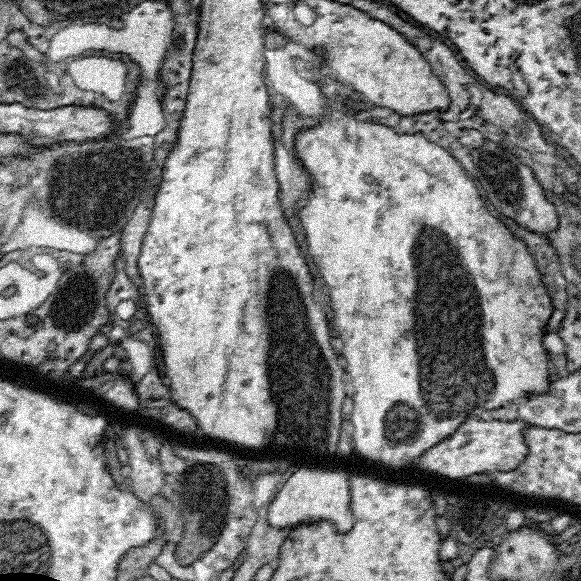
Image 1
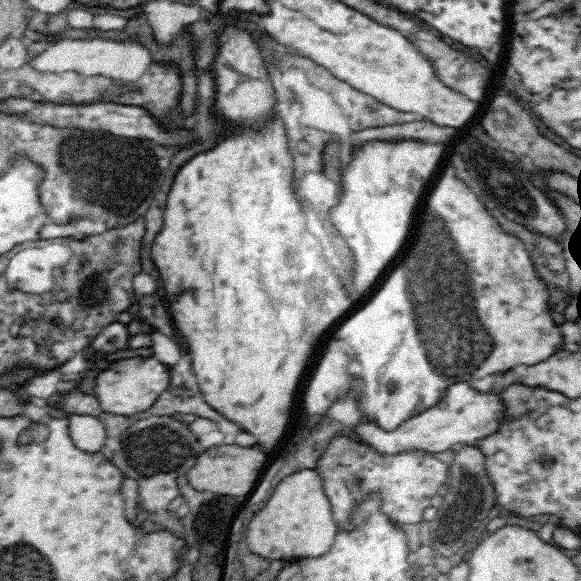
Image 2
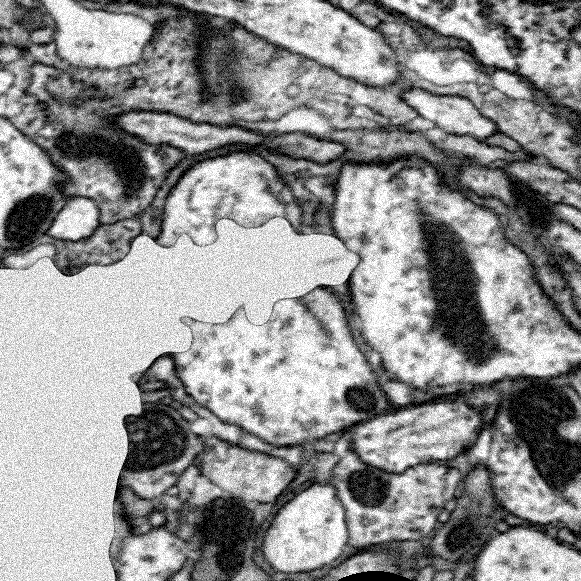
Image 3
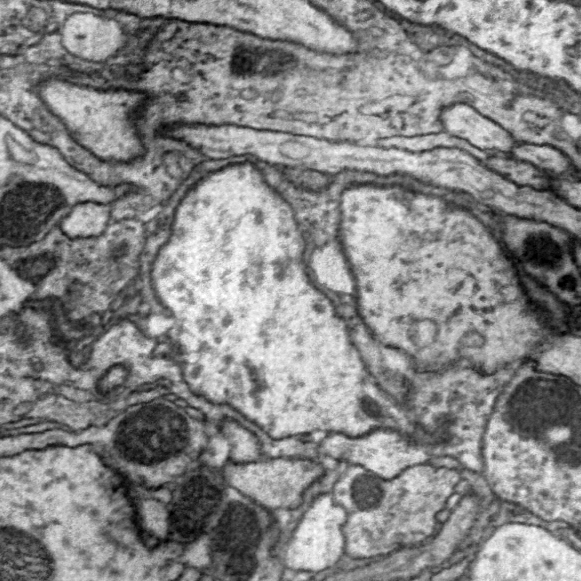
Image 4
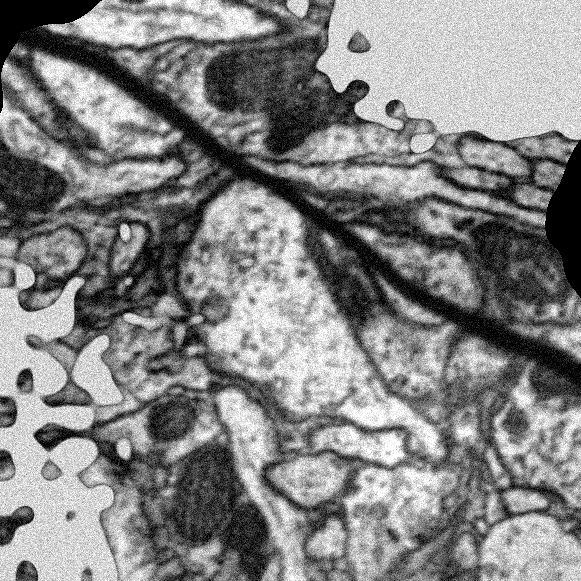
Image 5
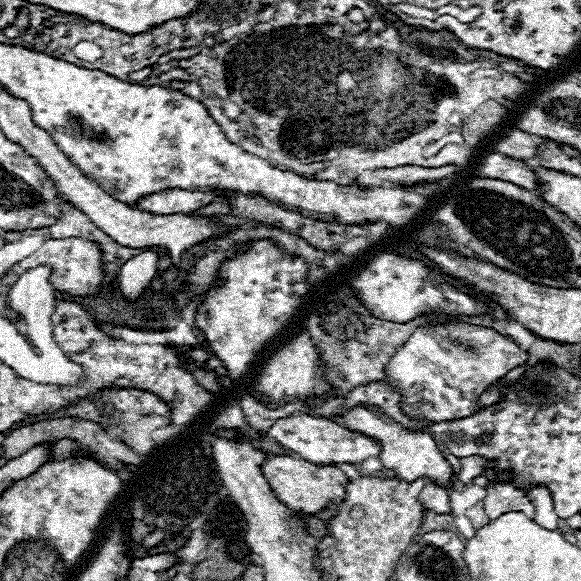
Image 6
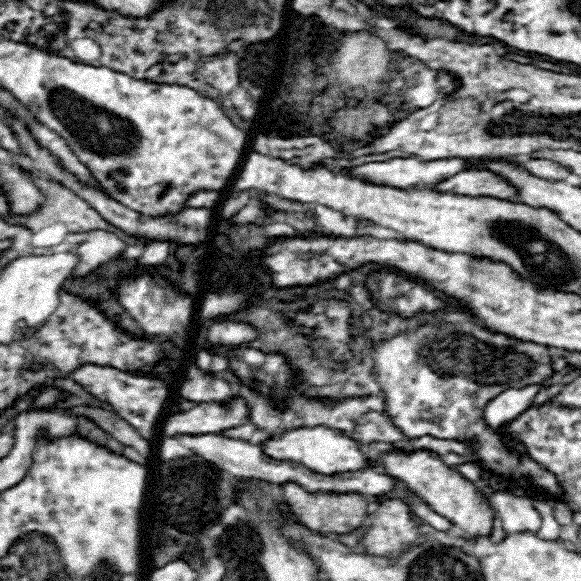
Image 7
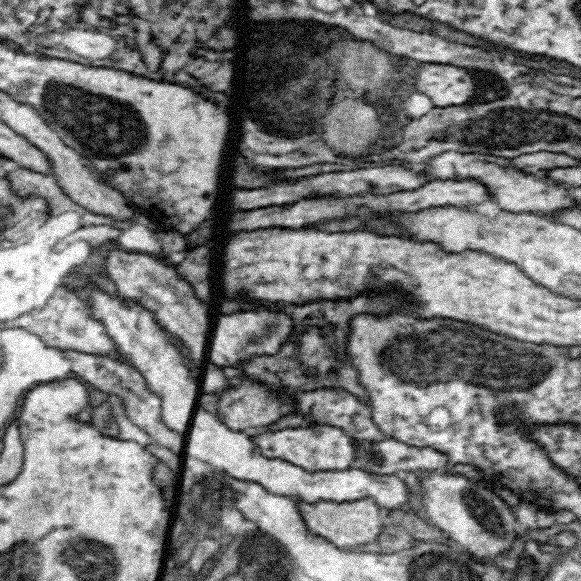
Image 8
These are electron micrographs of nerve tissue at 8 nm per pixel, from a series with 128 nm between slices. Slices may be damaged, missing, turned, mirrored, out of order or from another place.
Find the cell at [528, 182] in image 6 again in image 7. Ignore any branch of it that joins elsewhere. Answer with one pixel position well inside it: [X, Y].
[469, 183]

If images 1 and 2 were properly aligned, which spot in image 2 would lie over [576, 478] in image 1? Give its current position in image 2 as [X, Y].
[574, 447]

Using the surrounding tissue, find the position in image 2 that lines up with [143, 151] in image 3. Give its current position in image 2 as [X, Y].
[151, 155]

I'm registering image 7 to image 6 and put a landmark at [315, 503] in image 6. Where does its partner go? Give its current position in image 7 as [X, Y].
[320, 515]

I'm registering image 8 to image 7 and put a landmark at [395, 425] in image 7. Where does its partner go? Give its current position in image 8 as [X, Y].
[393, 425]

